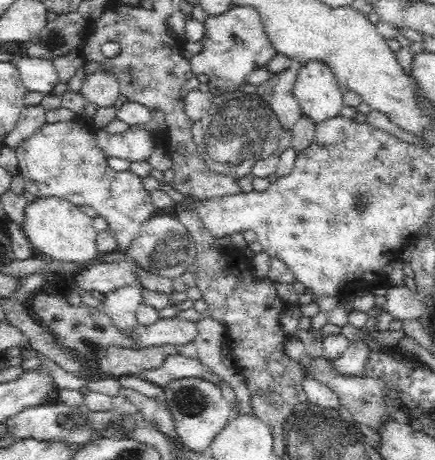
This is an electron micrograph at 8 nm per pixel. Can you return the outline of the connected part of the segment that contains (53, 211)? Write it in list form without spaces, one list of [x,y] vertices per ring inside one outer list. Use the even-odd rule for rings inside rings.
[[[49,198],[28,203],[22,225],[37,254],[44,253],[56,261],[74,265],[87,265],[99,255],[98,243],[96,243],[98,232],[93,218],[84,215],[77,205],[69,201]]]

